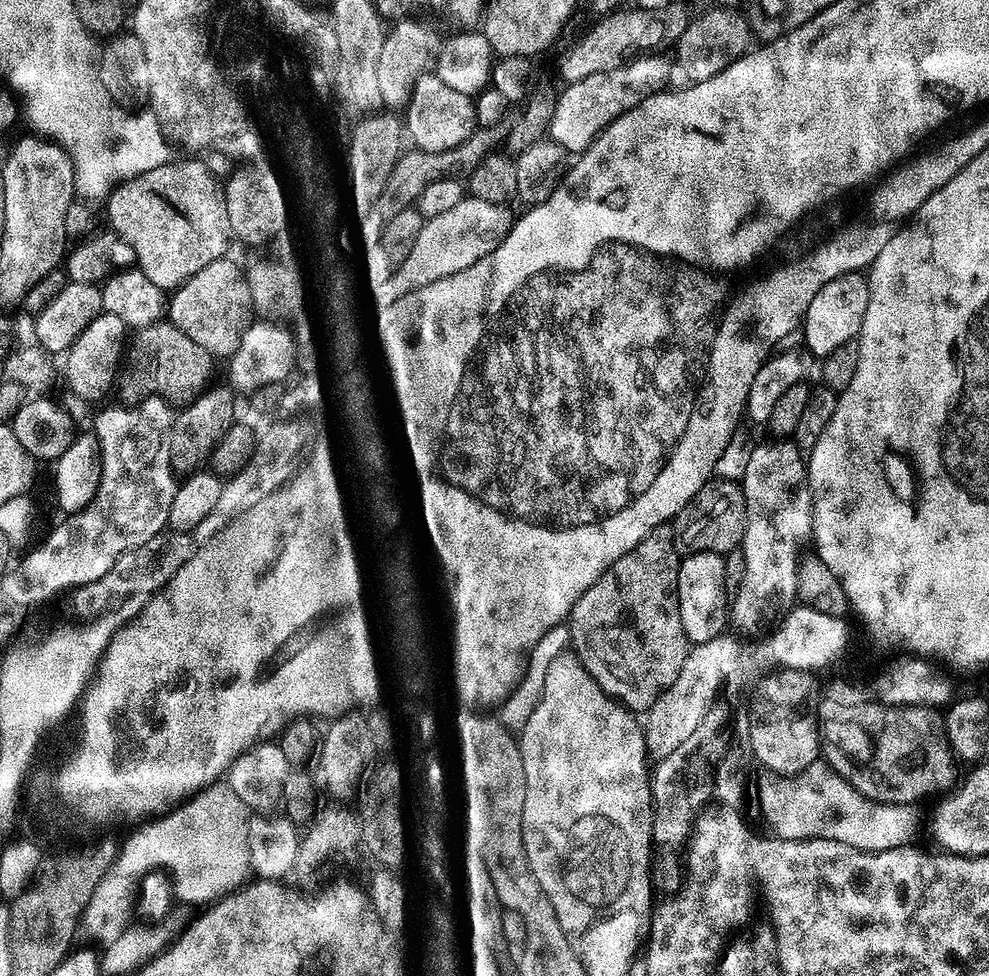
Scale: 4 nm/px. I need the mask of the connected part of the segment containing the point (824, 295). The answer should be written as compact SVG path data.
M847 272L826 282L826 286L814 294L802 321L807 351L813 357L823 358L834 354L838 346L853 343L859 337L862 318L866 318L867 301L868 281L860 272Z

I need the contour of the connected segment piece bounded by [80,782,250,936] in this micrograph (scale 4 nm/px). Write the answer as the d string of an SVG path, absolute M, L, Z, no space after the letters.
M217 782L201 788L187 800L177 803L171 810L141 823L137 827L141 828L125 842L124 846L122 844L119 847L116 860L112 865L95 877L88 892L92 893L87 893L82 905L84 917L81 918L80 924L84 927L85 934L102 935L131 906L132 899L137 899L138 889L141 887L144 876L157 870L166 872L177 885L185 884L188 888L196 888L196 896L204 900L203 902L215 901L241 887L250 876L247 844L249 819L248 807L234 794L230 786L226 782Z

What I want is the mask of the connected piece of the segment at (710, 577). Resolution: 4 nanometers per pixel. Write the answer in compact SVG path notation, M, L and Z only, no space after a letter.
M689 551L680 562L678 598L682 624L693 645L709 644L721 636L730 620L730 581L725 557L718 553Z

